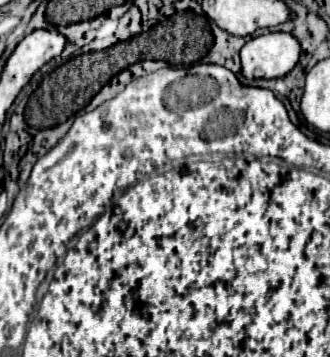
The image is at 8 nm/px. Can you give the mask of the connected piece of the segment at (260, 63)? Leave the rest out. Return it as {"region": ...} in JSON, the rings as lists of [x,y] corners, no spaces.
{"region":[[[270,32],[248,40],[240,50],[244,78],[282,78],[300,58],[300,44],[292,34]]]}

